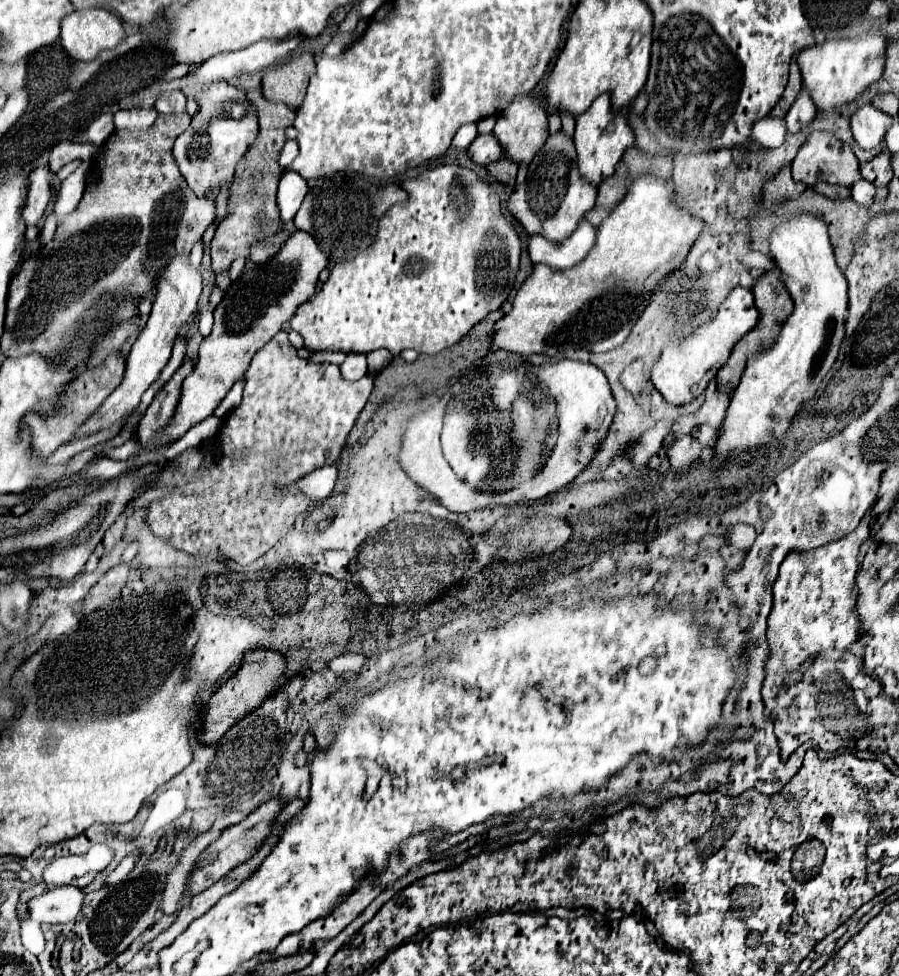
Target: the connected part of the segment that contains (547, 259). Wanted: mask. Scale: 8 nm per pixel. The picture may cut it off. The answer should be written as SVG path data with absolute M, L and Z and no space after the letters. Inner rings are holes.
M586 219L580 221L578 229L562 243L550 243L542 235L532 235L528 253L534 263L544 263L552 269L568 269L580 263L596 243L596 227Z

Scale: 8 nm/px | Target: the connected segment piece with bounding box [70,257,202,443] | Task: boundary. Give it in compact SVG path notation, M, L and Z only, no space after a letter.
M174 257L160 277L158 293L156 293L156 301L154 301L150 319L130 349L130 355L126 359L126 373L124 373L120 387L102 403L102 407L98 407L98 415L94 415L94 419L90 419L90 423L86 423L86 427L78 427L78 435L74 439L70 439L70 443L80 441L82 437L88 437L102 429L110 429L122 417L130 415L138 407L144 391L160 377L160 371L168 363L168 359L172 355L172 345L174 345L180 329L196 313L196 303L198 303L200 291L202 291L200 271L190 267L188 257Z

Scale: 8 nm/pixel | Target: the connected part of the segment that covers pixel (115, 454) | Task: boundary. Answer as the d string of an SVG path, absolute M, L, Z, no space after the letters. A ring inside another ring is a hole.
M130 439L120 449L110 449L110 451L104 451L102 455L110 457L110 459L116 459L116 461L126 461L126 459L130 459L130 455L134 455L134 451L138 451L138 441Z

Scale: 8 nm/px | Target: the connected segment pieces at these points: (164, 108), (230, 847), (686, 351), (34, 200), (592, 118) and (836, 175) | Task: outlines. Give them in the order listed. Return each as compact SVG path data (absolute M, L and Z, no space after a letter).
M174 91L156 101L158 113L186 113L186 95L182 91Z
M270 799L268 803L260 805L254 813L250 813L242 823L238 825L232 825L228 827L220 837L218 841L214 841L206 853L202 853L200 857L200 863L196 867L196 871L192 873L190 881L188 881L188 895L198 895L202 893L204 889L208 889L212 883L216 883L218 879L222 879L226 873L230 873L234 867L238 867L238 863L244 863L246 859L250 859L254 855L254 851L258 851L258 847L262 845L262 841L270 835L272 831L272 825L276 821L276 815L280 813L284 801L282 799Z
M736 287L728 299L718 309L718 315L698 327L680 343L670 343L660 355L658 363L652 367L652 383L662 393L662 397L672 405L686 405L696 399L708 383L716 377L718 369L728 361L734 345L758 323L758 309L754 305L754 293L748 287Z
M38 167L28 177L28 197L22 209L22 217L28 225L36 225L50 201L50 169Z
M610 95L596 97L590 109L576 119L574 145L576 145L576 163L582 179L598 187L604 179L608 179L614 173L616 163L622 159L624 151L634 145L634 133L626 121L626 115L610 109Z
M812 131L808 141L800 147L800 151L790 167L792 167L792 177L808 187L812 187L818 181L826 181L826 183L842 185L842 187L852 187L856 181L862 181L860 163L856 159L856 155L852 153L850 145L838 141L834 135L830 135L826 131Z

